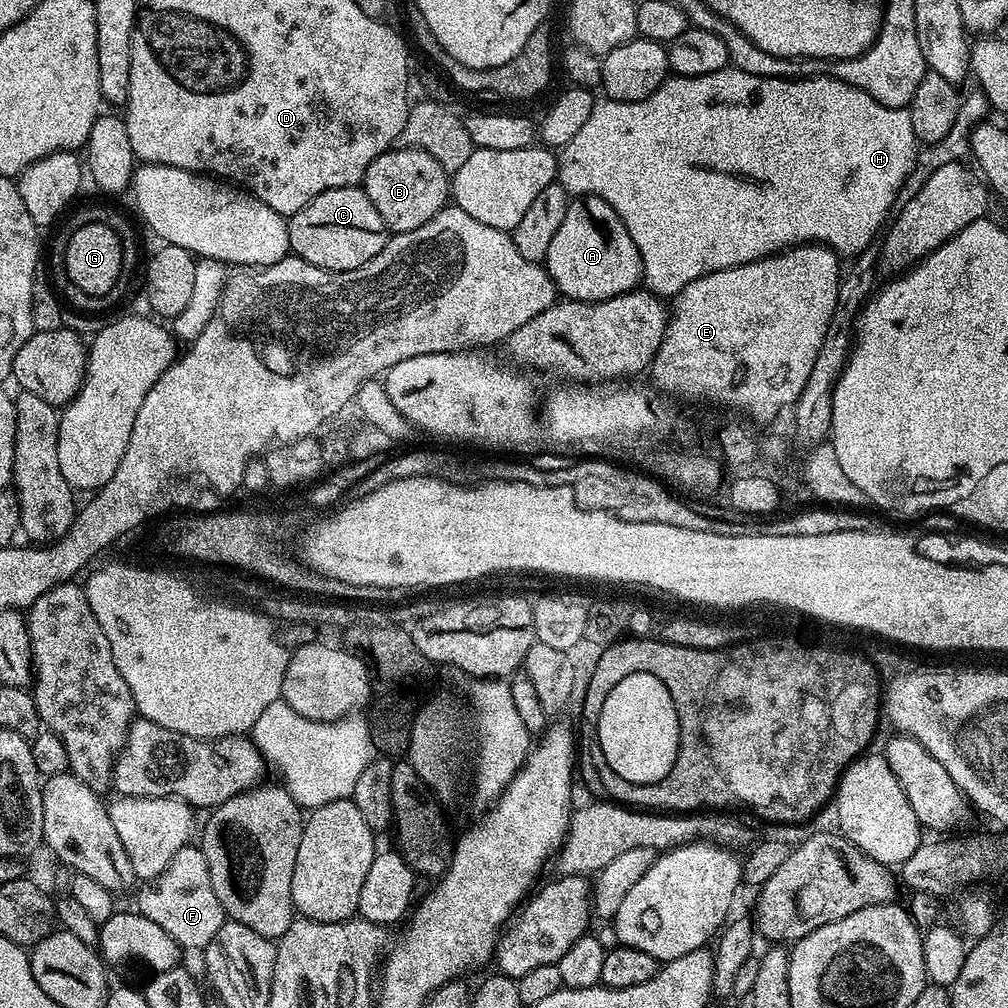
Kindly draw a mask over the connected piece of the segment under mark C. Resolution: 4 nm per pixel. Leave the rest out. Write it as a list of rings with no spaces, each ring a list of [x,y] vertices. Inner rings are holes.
[[[360,186],[326,190],[288,220],[291,255],[331,272],[354,270],[362,262],[370,262],[387,241],[382,214],[374,210],[374,202]]]

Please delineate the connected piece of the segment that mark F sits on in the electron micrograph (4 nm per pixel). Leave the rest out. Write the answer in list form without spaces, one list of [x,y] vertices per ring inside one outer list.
[[[194,844],[183,847],[159,878],[143,883],[137,894],[137,913],[164,929],[166,934],[186,950],[190,948],[199,951],[207,948],[226,922],[224,907],[214,893],[204,852]]]

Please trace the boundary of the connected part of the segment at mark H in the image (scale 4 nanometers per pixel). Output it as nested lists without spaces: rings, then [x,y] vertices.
[[[731,66],[714,74],[673,75],[645,100],[622,102],[604,98],[601,99],[601,104],[600,101],[593,103],[586,126],[582,126],[582,130],[578,130],[578,134],[574,134],[574,138],[570,138],[570,142],[564,145],[558,156],[559,183],[564,185],[569,194],[597,196],[614,209],[626,226],[630,238],[634,238],[634,246],[638,246],[638,254],[644,267],[642,284],[647,291],[661,298],[672,298],[683,288],[690,286],[690,282],[706,274],[739,264],[749,264],[797,244],[827,244],[841,257],[855,258],[860,252],[870,248],[873,243],[871,240],[876,235],[876,239],[881,235],[893,211],[895,195],[911,173],[918,151],[918,141],[914,126],[910,126],[907,108],[882,106],[882,102],[870,98],[870,94],[827,74],[808,76],[805,80],[792,79],[782,76],[755,76]]]

